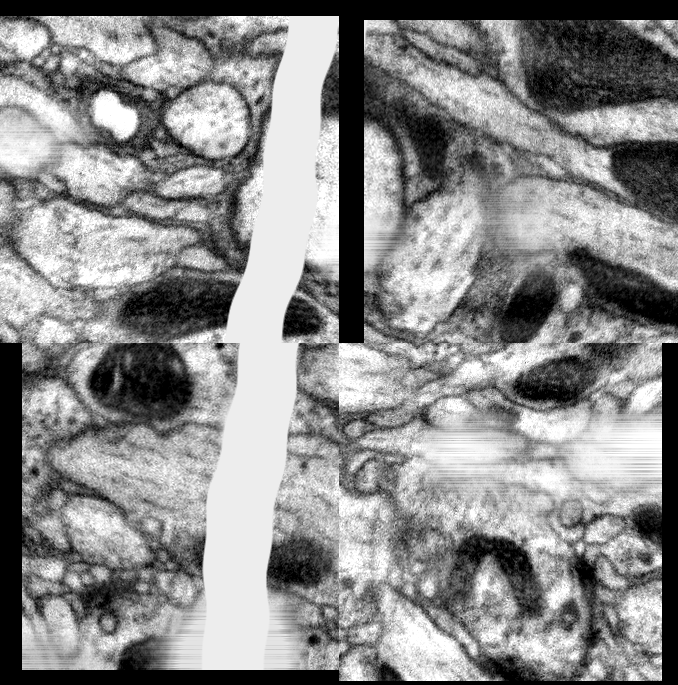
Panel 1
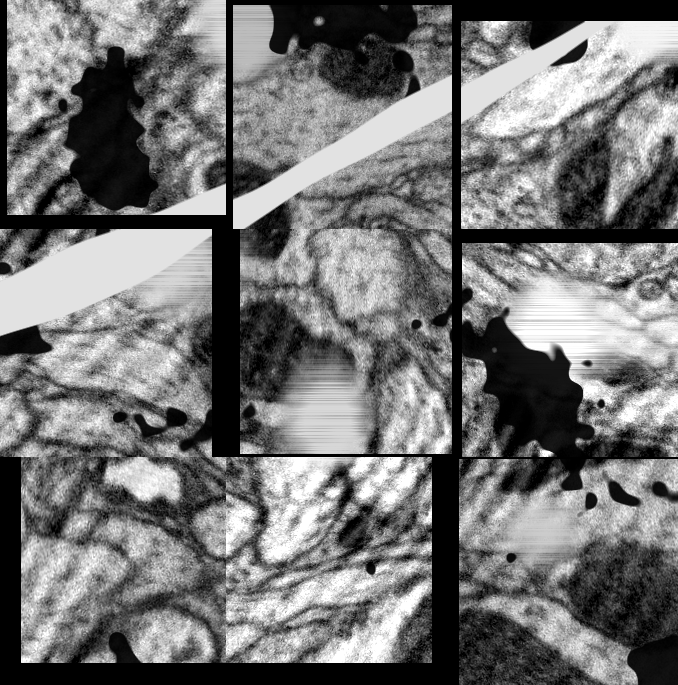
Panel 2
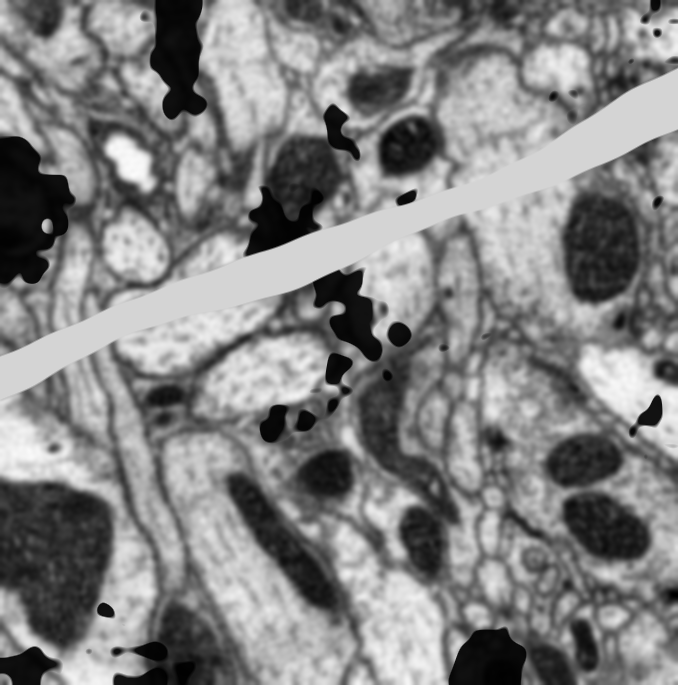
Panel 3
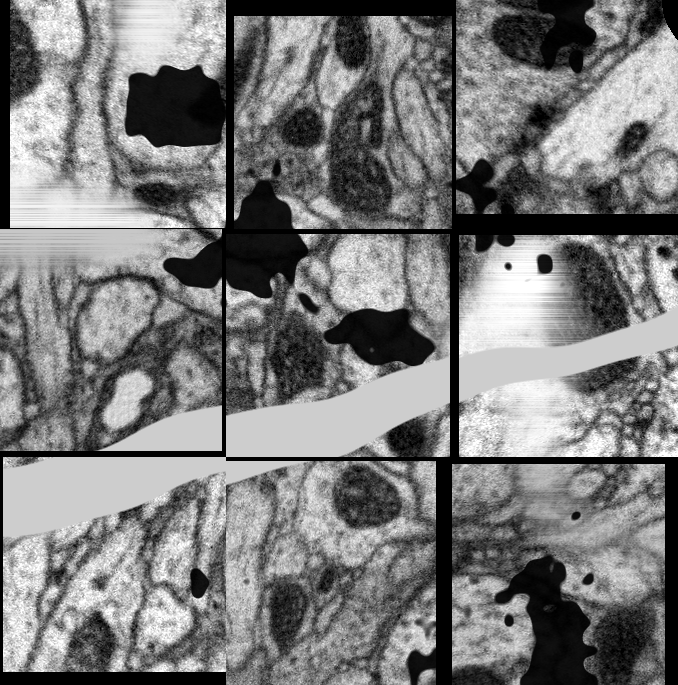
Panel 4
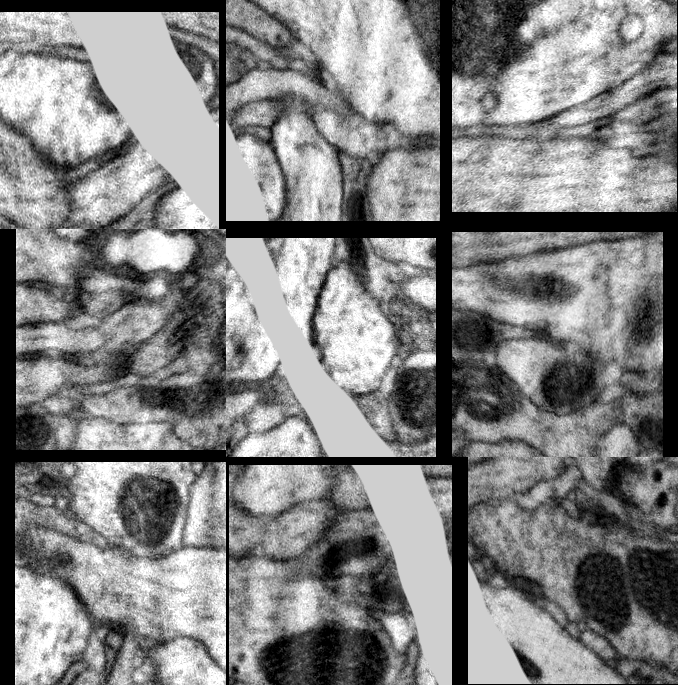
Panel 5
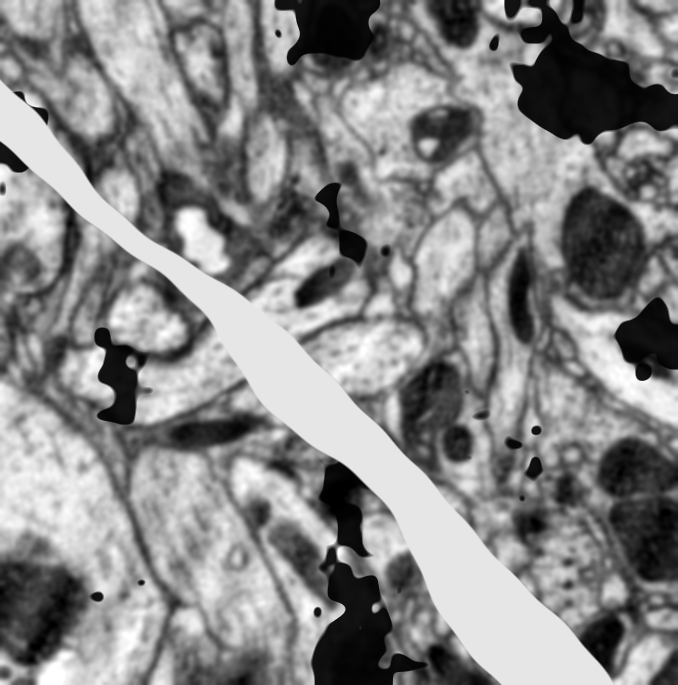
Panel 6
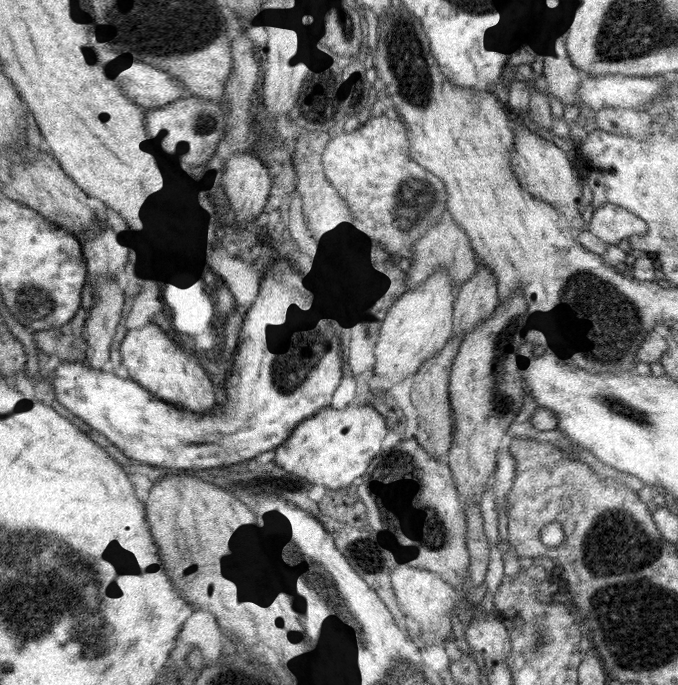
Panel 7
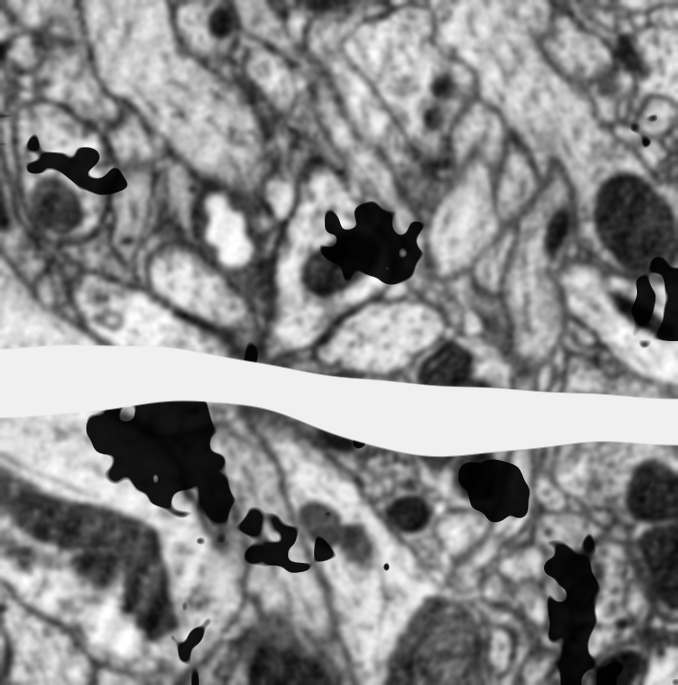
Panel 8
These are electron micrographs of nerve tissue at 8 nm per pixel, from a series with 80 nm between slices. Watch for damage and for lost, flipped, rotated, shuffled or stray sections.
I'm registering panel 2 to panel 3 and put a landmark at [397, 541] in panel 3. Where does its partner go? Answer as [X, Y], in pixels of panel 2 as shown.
[586, 380]

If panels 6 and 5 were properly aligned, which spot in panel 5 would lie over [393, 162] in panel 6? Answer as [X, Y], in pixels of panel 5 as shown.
[161, 441]

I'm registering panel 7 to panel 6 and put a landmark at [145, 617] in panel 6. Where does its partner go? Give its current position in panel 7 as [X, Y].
[154, 618]

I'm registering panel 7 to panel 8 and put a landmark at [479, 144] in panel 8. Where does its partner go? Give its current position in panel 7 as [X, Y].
[447, 245]

